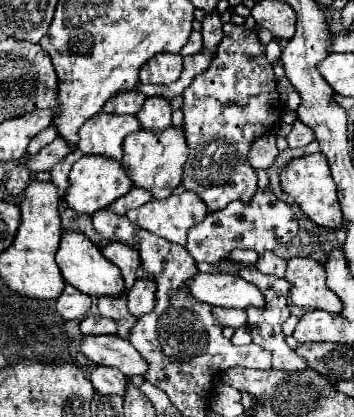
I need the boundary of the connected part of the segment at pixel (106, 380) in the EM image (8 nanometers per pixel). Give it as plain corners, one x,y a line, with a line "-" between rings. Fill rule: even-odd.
97,365
97,367
93,367
93,371
91,371
91,375
89,375
89,381
93,383
93,387
95,387
99,393
125,395
127,379
125,379
125,375
123,375
119,369

